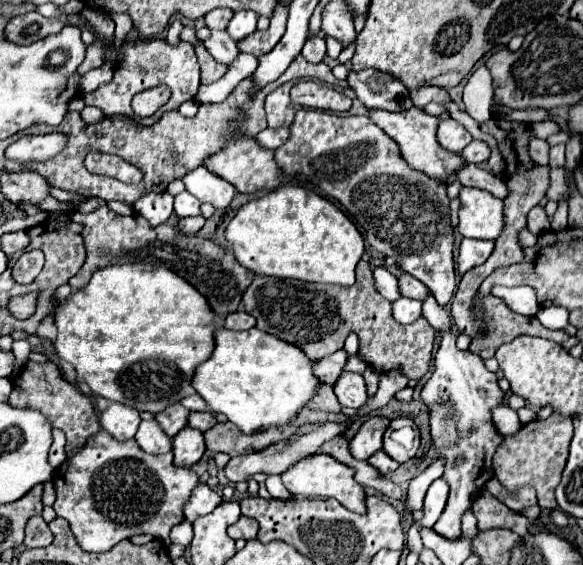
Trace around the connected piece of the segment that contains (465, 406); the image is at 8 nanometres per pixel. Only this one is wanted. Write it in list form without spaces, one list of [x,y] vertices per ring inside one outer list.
[[[432,296],[424,300],[422,316],[442,334],[442,344],[434,356],[434,372],[424,384],[420,398],[430,410],[430,432],[432,444],[440,458],[444,458],[444,480],[450,486],[446,508],[438,522],[432,526],[446,538],[460,536],[460,520],[466,510],[472,508],[474,498],[494,476],[492,458],[504,436],[498,432],[492,410],[504,404],[504,392],[498,386],[496,374],[486,370],[484,360],[468,350],[458,350],[456,340],[450,332],[450,313],[446,312]]]

